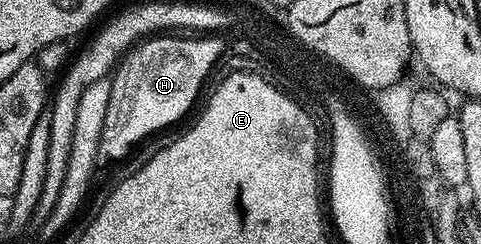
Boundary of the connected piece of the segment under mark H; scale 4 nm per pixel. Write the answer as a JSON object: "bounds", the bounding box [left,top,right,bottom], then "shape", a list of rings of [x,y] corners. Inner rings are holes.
{"bounds":[99,37,225,161],"shape":[[[167,37],[148,38],[134,49],[128,50],[110,76],[109,110],[105,112],[105,129],[101,129],[101,145],[99,146],[100,156],[104,160],[122,161],[131,154],[135,144],[149,135],[154,135],[156,131],[170,128],[178,123],[182,114],[197,103],[199,86],[208,82],[208,76],[225,46],[222,38],[213,39],[217,37],[163,38]]]}

